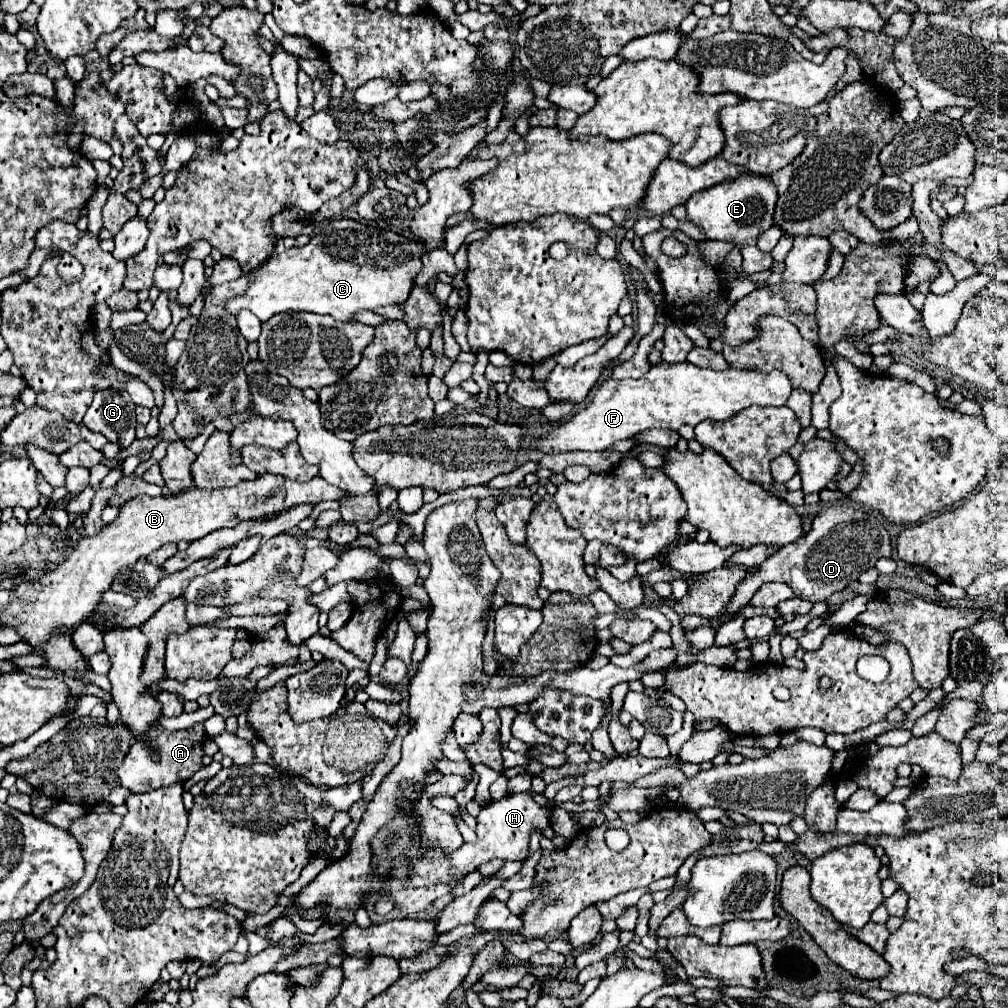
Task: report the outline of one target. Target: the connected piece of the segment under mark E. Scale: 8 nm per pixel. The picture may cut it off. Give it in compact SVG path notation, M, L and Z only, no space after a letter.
M739 176L737 180L721 182L713 188L695 192L685 208L687 208L687 220L695 226L699 226L707 240L721 240L731 242L733 246L749 246L757 242L757 236L763 234L767 228L773 226L773 210L777 202L777 190L773 188L773 182L767 176Z

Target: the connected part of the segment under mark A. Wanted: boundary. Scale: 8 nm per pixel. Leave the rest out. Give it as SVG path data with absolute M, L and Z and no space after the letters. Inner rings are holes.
M193 724L189 730L177 730L169 732L161 726L153 726L147 732L145 740L135 740L117 772L117 778L121 786L129 788L131 792L149 792L161 786L171 786L175 782L189 780L203 764L203 742L205 742L205 730L203 724ZM157 752L157 762L153 760L153 754Z

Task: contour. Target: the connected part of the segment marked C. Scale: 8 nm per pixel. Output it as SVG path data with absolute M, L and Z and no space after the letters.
M349 218L333 220L317 236L313 236L307 246L273 252L269 256L267 264L261 266L257 276L251 280L247 292L243 296L235 296L227 302L227 310L231 314L237 314L239 310L247 308L261 322L269 320L273 314L289 312L289 310L329 314L335 320L349 322L361 310L375 310L379 306L403 304L409 298L409 292L415 284L415 276L423 268L423 262L421 262L423 254L425 254L425 246L421 242L409 240L393 230L371 228L371 226L365 226L365 224L361 224L357 220L349 220Z

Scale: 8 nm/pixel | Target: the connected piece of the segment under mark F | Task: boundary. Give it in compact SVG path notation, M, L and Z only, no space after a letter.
M661 362L639 380L605 380L587 408L579 410L561 428L541 438L535 448L543 452L571 452L587 450L599 452L617 440L627 440L637 432L651 428L677 430L681 424L697 426L701 420L729 420L749 406L783 406L791 396L791 380L785 372L771 370L739 370L727 366L725 370L701 368L691 362L667 364Z

